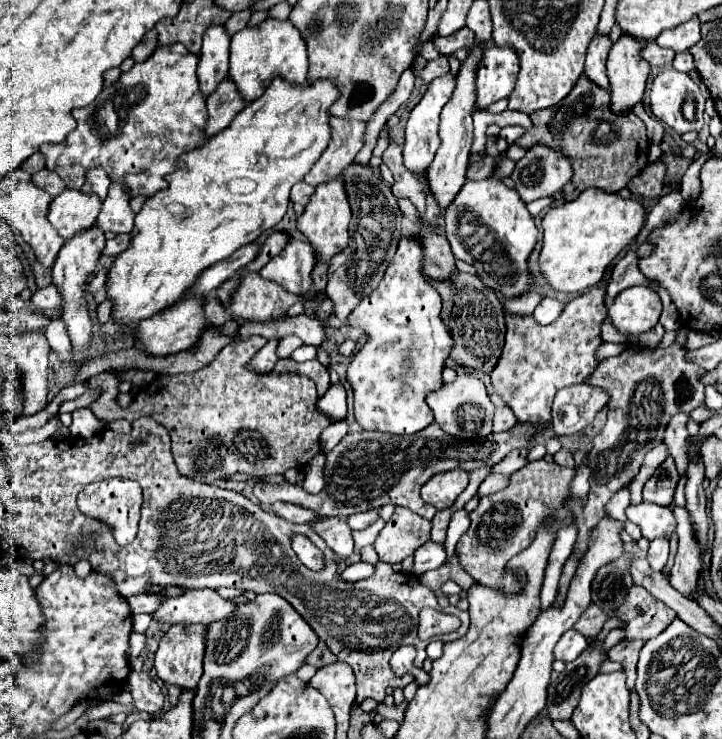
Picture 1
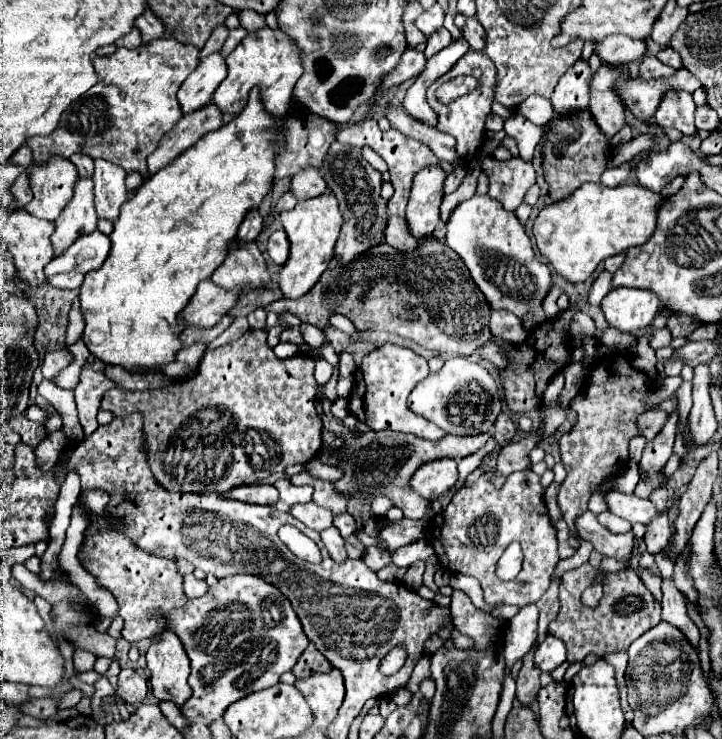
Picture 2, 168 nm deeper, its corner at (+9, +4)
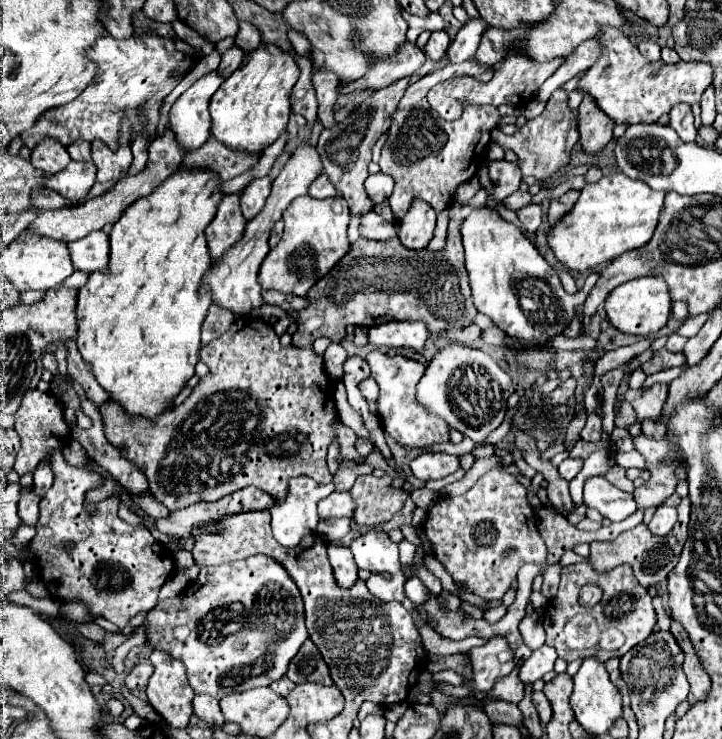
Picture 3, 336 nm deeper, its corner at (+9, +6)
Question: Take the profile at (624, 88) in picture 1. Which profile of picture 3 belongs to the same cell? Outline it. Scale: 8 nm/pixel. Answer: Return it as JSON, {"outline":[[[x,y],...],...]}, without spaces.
{"outline":[[[584,95],[582,105],[578,109],[578,131],[580,131],[580,143],[586,153],[596,153],[608,145],[612,139],[614,119],[602,113],[602,109],[596,105],[594,97]]]}

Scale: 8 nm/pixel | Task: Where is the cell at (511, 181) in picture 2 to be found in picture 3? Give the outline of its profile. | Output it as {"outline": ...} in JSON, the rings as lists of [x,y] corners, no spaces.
{"outline":[[[488,161],[488,177],[494,185],[492,195],[488,197],[488,205],[496,207],[496,203],[502,203],[508,195],[516,193],[522,183],[522,171],[516,163],[510,161]]]}

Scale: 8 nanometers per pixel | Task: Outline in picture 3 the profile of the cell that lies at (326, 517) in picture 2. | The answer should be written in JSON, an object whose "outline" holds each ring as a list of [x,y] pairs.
{"outline":[[[332,493],[318,501],[318,517],[324,521],[328,517],[352,517],[354,501],[350,493]]]}

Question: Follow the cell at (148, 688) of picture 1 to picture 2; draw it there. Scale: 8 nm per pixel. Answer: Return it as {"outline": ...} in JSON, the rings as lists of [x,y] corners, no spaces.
{"outline":[[[124,667],[118,675],[118,689],[116,693],[132,705],[140,705],[148,693],[148,677],[142,671]]]}

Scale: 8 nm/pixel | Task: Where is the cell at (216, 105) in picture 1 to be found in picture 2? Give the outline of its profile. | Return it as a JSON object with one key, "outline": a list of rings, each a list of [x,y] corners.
{"outline":[[[214,103],[184,115],[176,125],[170,135],[162,137],[162,143],[156,147],[156,151],[148,157],[148,171],[150,177],[160,171],[162,167],[170,165],[178,155],[182,155],[188,147],[192,147],[200,137],[206,133],[220,129],[222,127],[222,115]]]}

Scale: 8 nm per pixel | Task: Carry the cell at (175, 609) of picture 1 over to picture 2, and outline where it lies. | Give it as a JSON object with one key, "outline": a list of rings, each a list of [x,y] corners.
{"outline":[[[94,531],[90,539],[86,539],[84,533],[84,543],[80,549],[90,555],[90,559],[80,559],[82,567],[92,573],[98,585],[110,591],[118,601],[118,615],[124,619],[122,637],[130,643],[154,635],[164,625],[166,619],[162,615],[150,617],[150,611],[162,609],[162,613],[166,613],[174,607],[182,607],[188,601],[182,589],[182,577],[176,573],[176,563],[158,555],[146,555],[146,551],[138,551],[138,547],[134,547],[126,535],[118,535],[118,531]]]}

